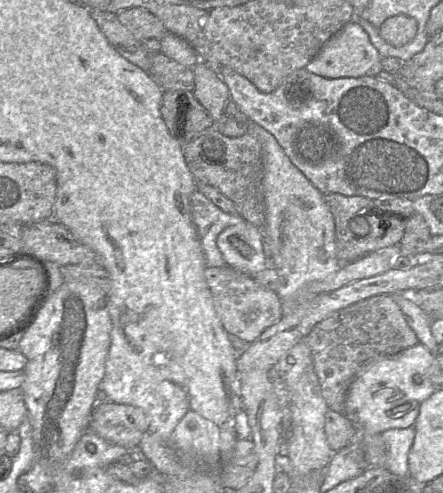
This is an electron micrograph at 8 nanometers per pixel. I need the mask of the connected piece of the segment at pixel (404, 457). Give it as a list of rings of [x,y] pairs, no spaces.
[[[414,425],[403,429],[392,428],[381,435],[388,451],[385,468],[400,477],[408,477],[408,454],[415,438]]]

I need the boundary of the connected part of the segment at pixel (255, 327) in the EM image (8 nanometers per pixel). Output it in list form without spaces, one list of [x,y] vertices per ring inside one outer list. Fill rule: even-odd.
[[[224,265],[207,267],[204,277],[211,291],[217,315],[230,336],[250,343],[283,316],[283,306],[277,292],[259,284],[254,276]]]

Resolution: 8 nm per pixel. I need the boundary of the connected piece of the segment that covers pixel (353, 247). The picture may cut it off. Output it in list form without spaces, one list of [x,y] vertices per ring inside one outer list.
[[[327,194],[324,199],[334,218],[336,256],[340,262],[352,262],[373,251],[399,245],[404,233],[405,219],[380,214],[374,207],[375,199],[341,194]]]

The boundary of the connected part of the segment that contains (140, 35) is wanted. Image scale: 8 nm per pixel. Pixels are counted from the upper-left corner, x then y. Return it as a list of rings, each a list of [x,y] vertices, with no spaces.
[[[142,7],[121,10],[116,16],[118,21],[140,42],[150,38],[161,39],[167,32],[163,22]]]

